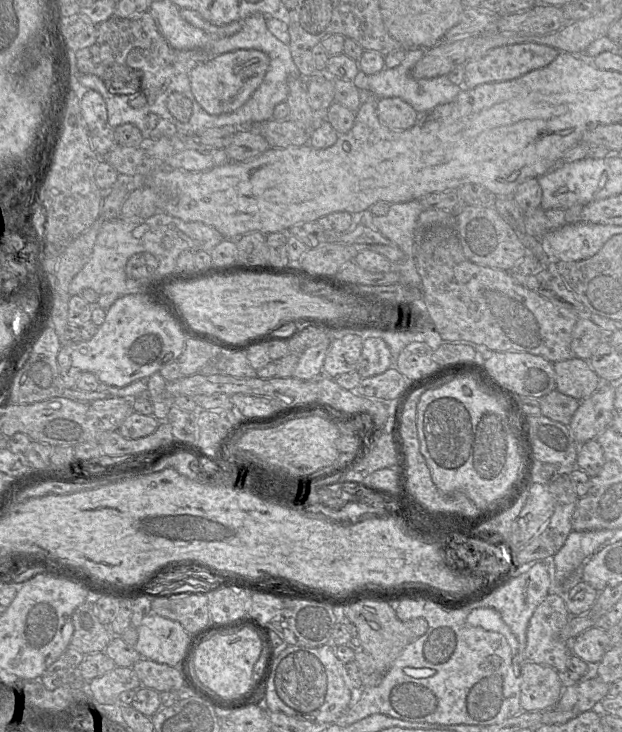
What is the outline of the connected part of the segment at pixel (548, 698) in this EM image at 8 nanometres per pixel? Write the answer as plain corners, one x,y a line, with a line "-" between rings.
526,661
521,668
522,711
543,712
559,701
563,692
562,674
551,666

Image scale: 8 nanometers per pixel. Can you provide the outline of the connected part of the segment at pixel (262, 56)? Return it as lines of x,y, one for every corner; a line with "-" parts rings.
240,49
213,56
189,73
192,94
210,115
232,113
242,107
260,86
269,63
268,55
255,49

